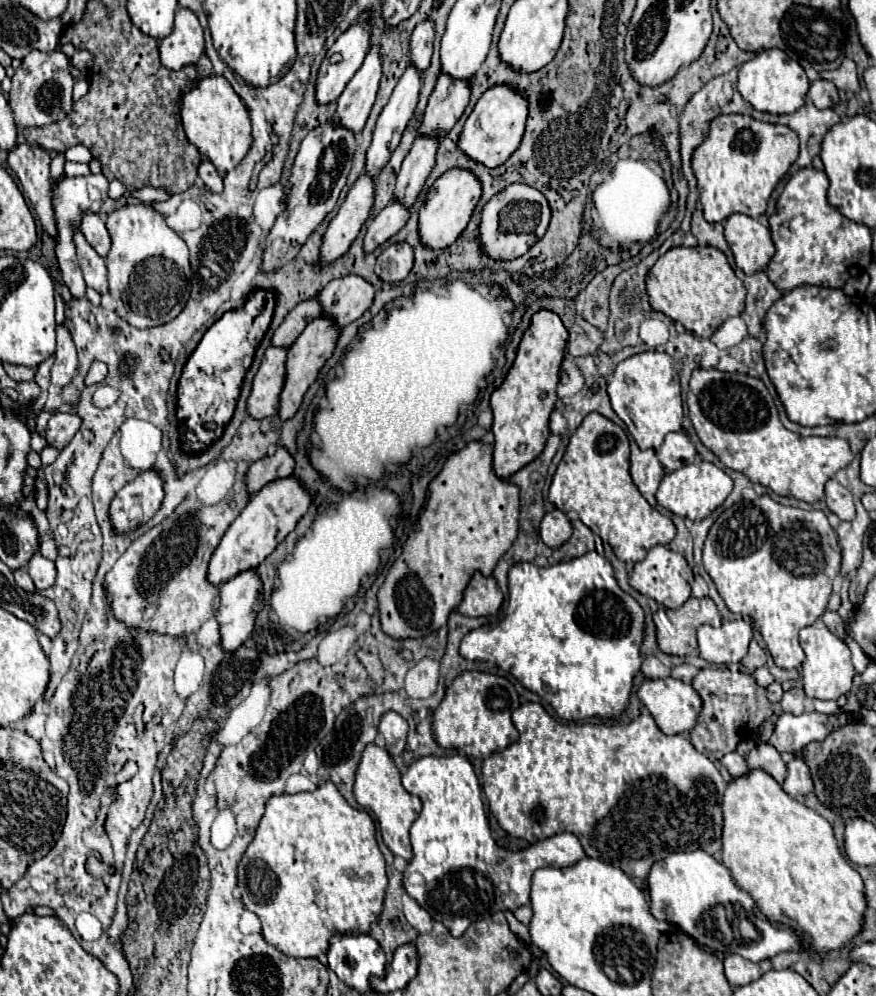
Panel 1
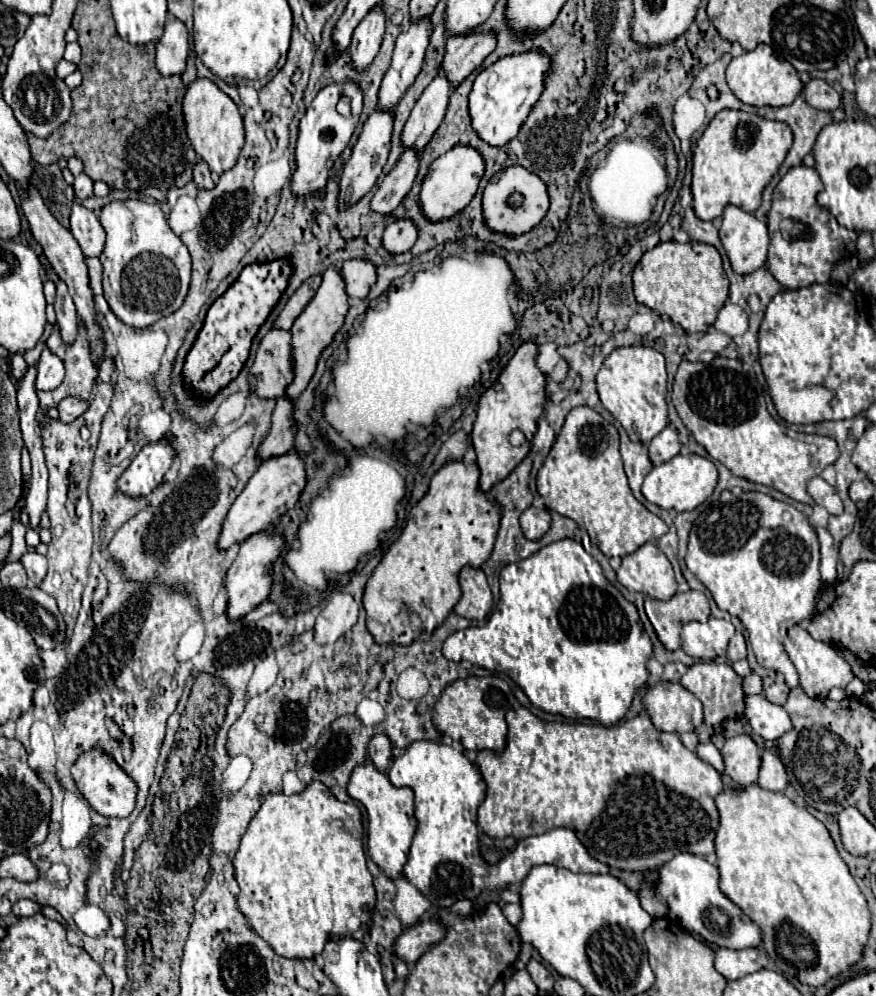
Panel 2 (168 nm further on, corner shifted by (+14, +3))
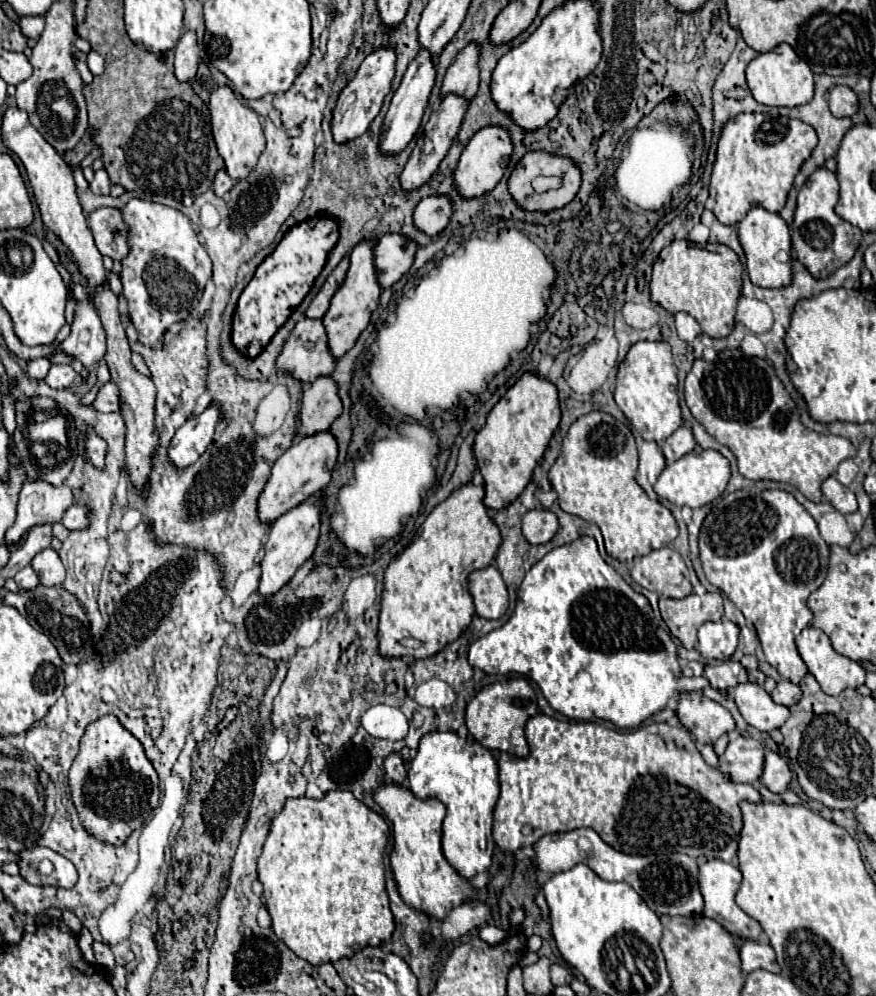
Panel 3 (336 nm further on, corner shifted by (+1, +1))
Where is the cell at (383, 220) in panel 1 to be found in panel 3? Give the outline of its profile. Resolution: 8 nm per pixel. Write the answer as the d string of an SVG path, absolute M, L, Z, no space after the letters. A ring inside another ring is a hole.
M449 93L449 95L443 95L441 97L439 107L431 113L431 117L429 117L429 121L427 121L427 125L423 129L423 135L417 139L417 145L413 149L413 155L411 155L409 163L405 165L405 169L401 173L401 187L405 191L419 189L437 171L437 167L443 161L443 157L447 155L451 143L457 139L457 131L461 129L461 123L463 123L465 111L469 109L469 103L471 103L471 99L465 99L461 95L455 95L455 93Z

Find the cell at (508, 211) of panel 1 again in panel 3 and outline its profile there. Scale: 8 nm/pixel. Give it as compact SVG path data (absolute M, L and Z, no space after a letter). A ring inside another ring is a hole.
M529 151L525 153L525 157L517 163L517 167L511 173L509 179L509 191L513 195L513 199L527 211L553 211L559 207L565 207L569 201L573 201L573 197L577 195L581 187L581 171L577 167L577 163L573 163L573 159L561 159L561 155L549 155L547 151ZM551 175L563 175L563 185L555 191L545 191L545 193L535 193L531 181L535 177L551 177Z

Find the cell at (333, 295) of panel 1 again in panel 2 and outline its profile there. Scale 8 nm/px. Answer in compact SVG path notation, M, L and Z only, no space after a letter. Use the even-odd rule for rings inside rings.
M352 259L340 265L340 275L344 277L348 299L364 299L376 281L376 267L370 261Z

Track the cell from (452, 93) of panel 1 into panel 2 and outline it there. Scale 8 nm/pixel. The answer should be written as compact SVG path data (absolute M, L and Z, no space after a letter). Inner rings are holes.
M470 33L464 37L448 37L446 53L442 61L444 77L452 89L460 85L496 47L496 39L492 33Z

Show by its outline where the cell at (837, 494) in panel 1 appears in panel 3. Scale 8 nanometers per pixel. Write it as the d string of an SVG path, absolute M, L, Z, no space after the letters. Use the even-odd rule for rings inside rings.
M829 477L823 483L823 495L843 515L857 511L857 499L855 499L853 491L849 491L845 485L841 485L835 477Z

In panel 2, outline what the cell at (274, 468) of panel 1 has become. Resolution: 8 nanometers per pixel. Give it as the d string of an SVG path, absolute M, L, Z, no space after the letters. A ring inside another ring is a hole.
M280 397L276 401L274 413L272 413L272 427L268 437L260 443L258 457L266 461L268 457L278 457L284 455L292 449L294 445L294 419L292 419L292 407L294 403L286 397Z

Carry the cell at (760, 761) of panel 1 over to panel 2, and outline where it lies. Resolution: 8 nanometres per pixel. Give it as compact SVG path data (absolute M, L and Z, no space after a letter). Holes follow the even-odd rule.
M738 735L726 739L722 747L722 757L726 763L726 775L730 775L740 785L750 785L758 781L760 773L760 757L762 751L752 741L750 735Z

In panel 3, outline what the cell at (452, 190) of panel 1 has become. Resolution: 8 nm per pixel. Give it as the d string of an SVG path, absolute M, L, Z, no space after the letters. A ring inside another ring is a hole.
M487 125L483 129L479 129L473 139L465 145L459 165L453 173L455 185L459 189L459 193L463 197L481 197L485 193L489 193L503 177L505 173L505 163L513 153L513 141L509 139L509 131L499 127L499 125Z

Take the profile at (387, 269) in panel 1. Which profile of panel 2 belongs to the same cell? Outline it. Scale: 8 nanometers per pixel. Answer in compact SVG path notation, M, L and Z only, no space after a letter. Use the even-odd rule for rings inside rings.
M398 219L386 227L384 237L382 237L382 245L392 255L398 255L398 253L410 251L412 245L416 243L416 239L418 239L416 227L406 219Z

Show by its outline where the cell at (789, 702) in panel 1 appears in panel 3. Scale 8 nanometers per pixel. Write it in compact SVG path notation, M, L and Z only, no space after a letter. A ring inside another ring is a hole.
M783 679L783 681L779 681L777 687L771 691L771 699L773 699L775 703L781 703L781 705L785 705L785 707L791 707L791 705L795 705L795 703L801 699L801 689L799 689L799 685Z

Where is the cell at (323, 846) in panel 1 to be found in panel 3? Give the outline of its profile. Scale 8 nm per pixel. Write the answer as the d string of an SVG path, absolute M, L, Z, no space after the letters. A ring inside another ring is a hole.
M329 791L323 799L287 799L283 811L271 823L257 871L273 917L273 931L297 957L311 965L335 963L355 955L361 947L379 947L391 939L395 921L385 891L383 863L389 835L387 821L357 801L351 791Z

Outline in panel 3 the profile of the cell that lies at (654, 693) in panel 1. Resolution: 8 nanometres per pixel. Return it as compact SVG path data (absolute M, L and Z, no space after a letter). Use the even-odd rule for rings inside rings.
M699 691L679 695L677 715L681 725L701 743L713 745L721 735L735 731L733 715Z

